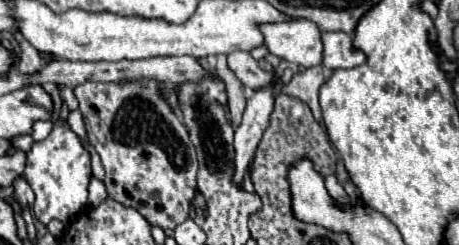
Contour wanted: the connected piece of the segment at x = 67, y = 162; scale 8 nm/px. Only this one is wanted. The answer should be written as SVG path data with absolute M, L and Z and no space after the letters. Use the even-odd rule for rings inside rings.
M55 122L53 132L43 142L35 142L31 152L27 152L25 180L35 192L33 212L39 222L49 224L57 218L63 224L71 224L83 212L91 180L91 158L67 122Z

